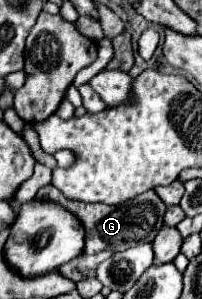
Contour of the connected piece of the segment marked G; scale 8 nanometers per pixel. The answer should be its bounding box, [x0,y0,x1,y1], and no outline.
[36,184,166,254]

